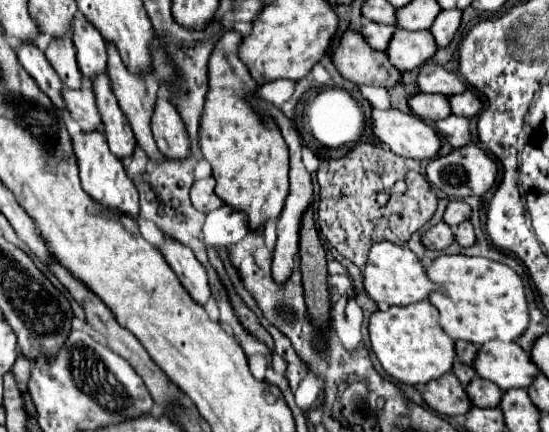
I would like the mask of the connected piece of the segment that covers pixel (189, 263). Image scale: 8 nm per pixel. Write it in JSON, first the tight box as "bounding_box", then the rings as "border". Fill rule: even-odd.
{"bounding_box":[165,240,211,306],"border":[[[165,240],[165,260],[177,274],[183,288],[189,292],[189,296],[199,304],[205,306],[211,292],[207,284],[205,268],[199,264],[199,260],[193,256],[189,248],[183,244],[173,244],[173,240]]]}

